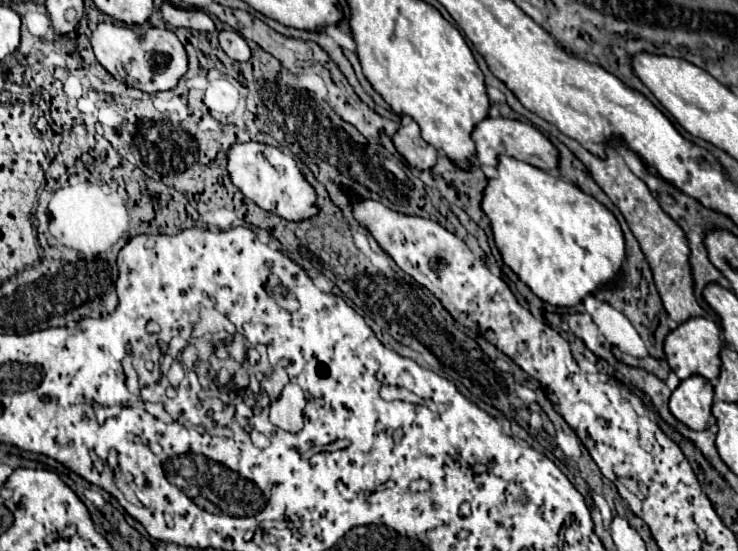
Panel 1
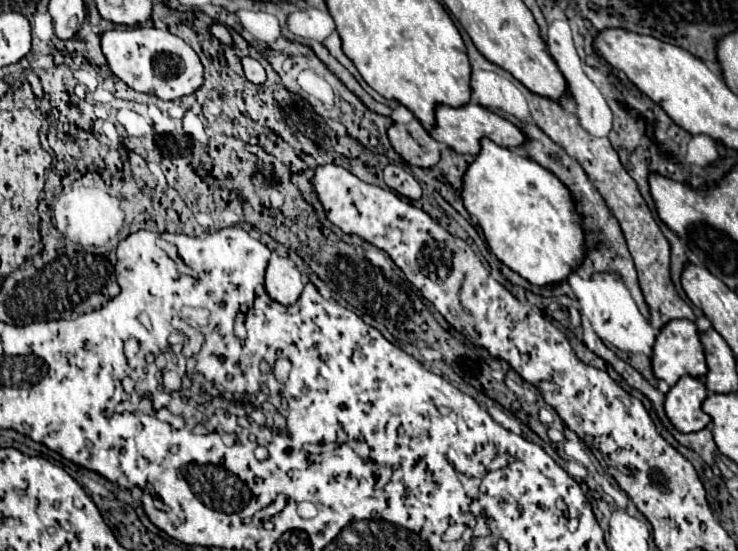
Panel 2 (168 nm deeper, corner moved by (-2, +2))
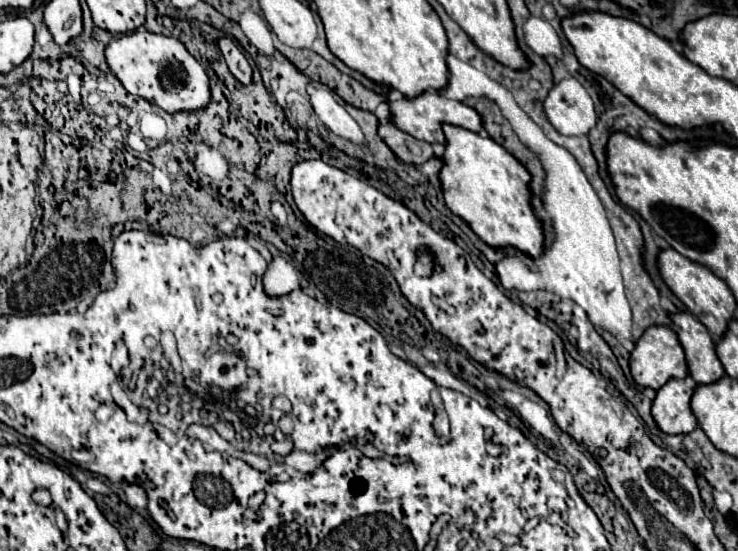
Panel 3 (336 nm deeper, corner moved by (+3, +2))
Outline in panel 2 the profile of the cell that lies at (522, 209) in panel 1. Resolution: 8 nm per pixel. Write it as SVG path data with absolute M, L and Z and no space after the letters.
M486 137L480 139L480 151L474 161L468 163L468 169L462 177L462 201L466 211L484 231L492 253L534 285L552 285L564 281L566 275L570 275L570 271L574 271L578 265L578 259L582 259L582 251L586 251L586 243L582 243L582 223L578 219L578 211L574 211L574 203L570 203L570 191L566 191L566 187L562 187L562 183L558 183L550 171L538 167L538 163L512 149L500 147Z

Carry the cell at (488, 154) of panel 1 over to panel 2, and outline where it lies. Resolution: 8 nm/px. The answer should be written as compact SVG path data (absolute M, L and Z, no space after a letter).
M466 103L462 107L436 105L436 125L428 133L436 141L446 143L456 153L466 153L472 157L480 151L480 139L482 137L488 137L494 143L498 143L500 147L508 147L508 149L514 149L514 147L518 147L518 143L522 143L522 131L518 131L518 127L514 127L510 121L504 121L496 113L492 113L484 107L478 107L474 103Z

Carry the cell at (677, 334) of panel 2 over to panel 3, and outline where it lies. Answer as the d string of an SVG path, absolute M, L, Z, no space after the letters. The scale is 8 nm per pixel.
M653 325L649 327L641 339L635 343L635 349L631 351L631 359L629 359L629 367L631 367L631 375L633 379L643 385L643 387L651 387L651 389L661 389L671 377L679 377L685 379L689 375L689 367L687 367L687 359L685 359L685 351L677 339L677 333L671 327L665 325Z

